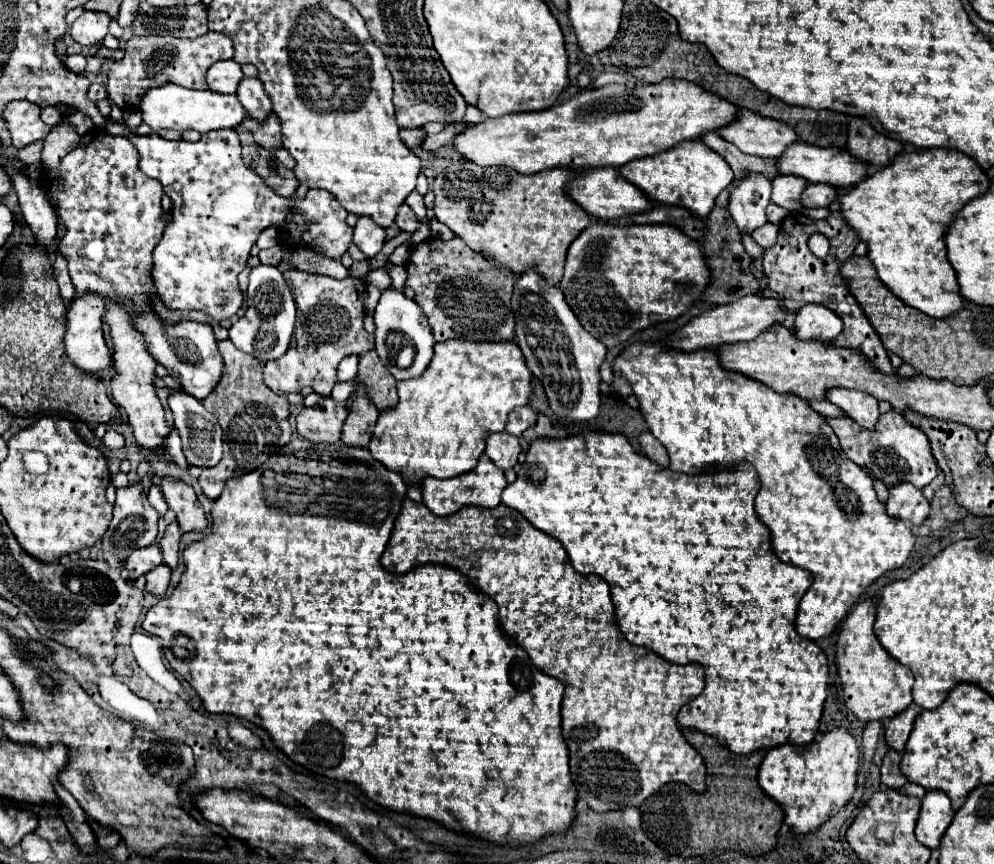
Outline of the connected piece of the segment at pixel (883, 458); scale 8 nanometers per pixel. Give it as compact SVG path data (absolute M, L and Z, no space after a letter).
M893 409L879 417L875 429L863 429L849 417L827 417L827 423L833 427L835 435L839 437L845 455L861 469L865 469L871 477L883 481L887 487L907 481L923 489L937 475L937 463L931 453L929 439L923 435L923 431L913 427L909 421L903 419L901 413Z

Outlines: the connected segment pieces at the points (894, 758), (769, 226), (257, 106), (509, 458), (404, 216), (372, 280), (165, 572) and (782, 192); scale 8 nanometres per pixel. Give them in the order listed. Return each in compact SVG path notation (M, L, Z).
M889 749L889 753L883 759L881 765L881 783L887 785L889 789L901 789L907 783L907 777L899 771L899 761L901 761L901 753Z
M765 223L763 227L755 229L755 231L751 233L751 237L755 239L757 245L761 245L761 247L767 249L767 247L773 247L773 245L775 245L775 241L777 241L777 231L779 231L777 225L773 225L773 223Z
M245 77L237 89L237 97L247 111L247 117L259 123L263 123L273 113L271 99L257 77Z
M501 431L487 437L487 449L485 455L503 471L515 467L521 453L521 443L517 437Z
M409 205L399 207L399 213L397 213L397 221L395 223L405 233L415 233L417 227L419 227L417 225L417 217L415 217L415 213L413 213L413 209Z
M375 269L375 271L371 271L369 275L367 275L367 283L369 285L373 285L373 287L377 287L377 289L381 289L381 291L385 291L385 289L389 289L391 287L391 277L389 277L389 269Z
M165 565L155 567L153 571L149 571L145 575L147 583L145 583L145 591L151 595L165 595L167 587L169 587L169 579L171 579L171 569Z
M779 175L779 179L771 181L773 187L773 195L771 195L771 203L785 207L787 211L803 211L803 205L799 203L803 189L807 187L807 183L795 175Z

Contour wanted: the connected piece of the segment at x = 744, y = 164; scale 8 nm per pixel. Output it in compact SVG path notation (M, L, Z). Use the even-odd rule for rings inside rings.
M711 131L711 135L703 135L701 139L707 147L711 147L713 151L717 151L727 163L729 167L735 171L735 179L733 182L717 197L717 205L719 207L725 207L727 205L727 195L733 185L736 185L743 175L747 173L763 173L767 179L773 179L777 177L777 167L775 167L775 161L773 159L763 159L763 157L753 157L753 155L745 155L741 153L733 143L725 141L723 137L719 137L715 131Z

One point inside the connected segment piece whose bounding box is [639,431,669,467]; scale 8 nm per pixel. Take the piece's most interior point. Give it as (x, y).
(650, 445)

